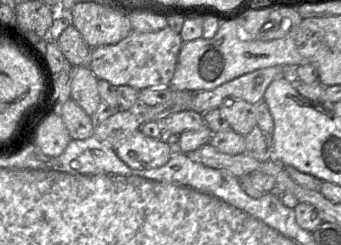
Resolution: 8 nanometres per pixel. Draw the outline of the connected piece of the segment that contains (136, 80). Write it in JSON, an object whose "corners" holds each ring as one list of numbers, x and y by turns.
{"corners":[[168,26,157,32,132,30,117,44,91,49,88,67,98,80,105,80,114,87,127,85,137,91,149,87,165,87,169,86,175,72,182,44,180,34]]}

